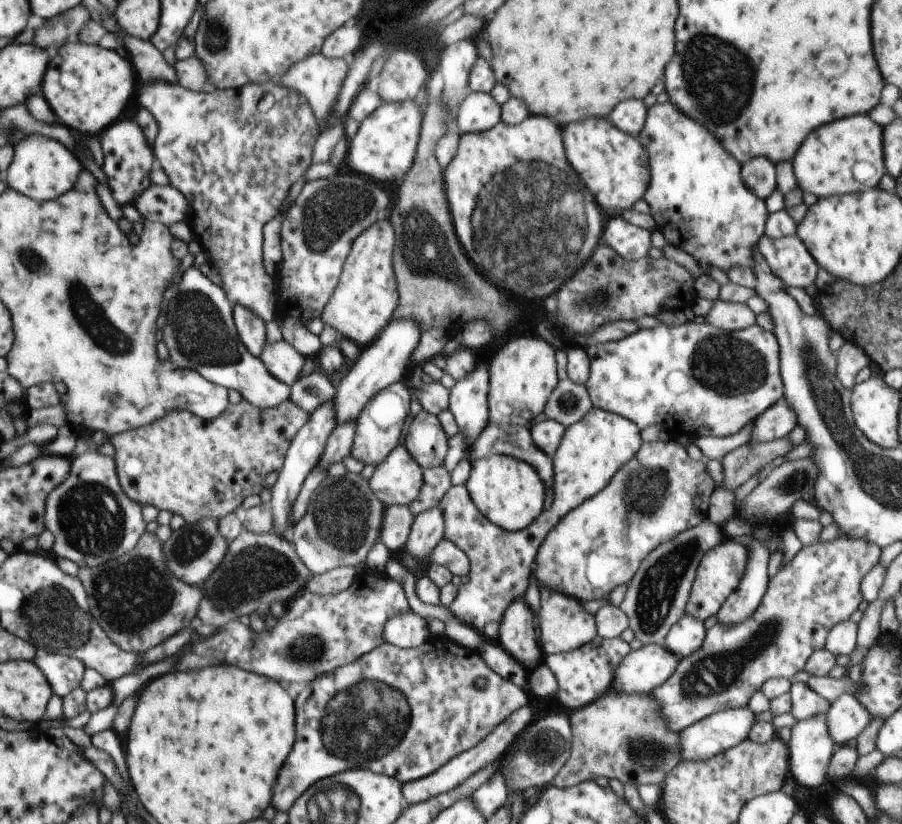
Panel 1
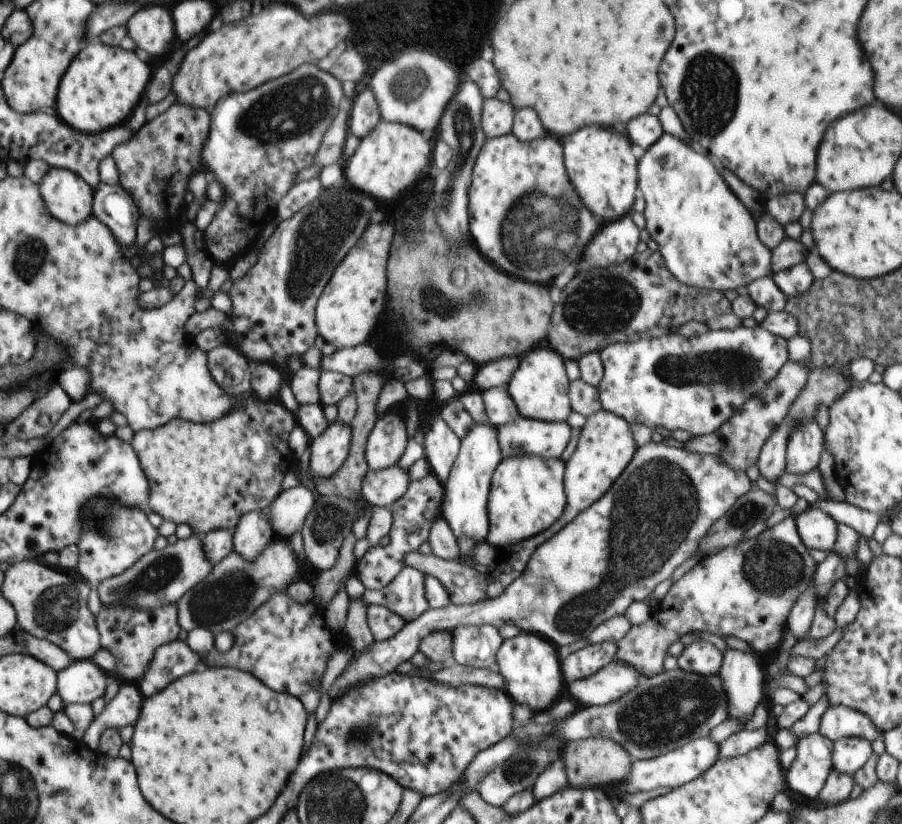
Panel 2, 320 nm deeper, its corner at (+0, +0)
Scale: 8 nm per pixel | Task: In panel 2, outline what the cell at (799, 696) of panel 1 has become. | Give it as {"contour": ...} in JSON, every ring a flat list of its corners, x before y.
{"contour":[[843,705,828,706,820,718,818,728,819,733,832,742,840,738,859,737,866,738,871,743,884,734,876,730,866,714]]}

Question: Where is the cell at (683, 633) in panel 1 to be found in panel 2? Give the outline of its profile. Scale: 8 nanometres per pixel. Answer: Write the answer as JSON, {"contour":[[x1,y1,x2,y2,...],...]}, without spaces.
{"contour":[[700,639,685,646,682,654,677,658,678,669,691,674,716,676,723,664,723,654,710,642]]}

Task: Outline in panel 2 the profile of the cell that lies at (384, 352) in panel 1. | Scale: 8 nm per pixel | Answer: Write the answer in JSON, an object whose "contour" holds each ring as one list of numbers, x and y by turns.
{"contour":[[340,420,328,424,328,428,310,442,310,471,316,478,330,478,347,460,352,440,351,424,342,424]]}

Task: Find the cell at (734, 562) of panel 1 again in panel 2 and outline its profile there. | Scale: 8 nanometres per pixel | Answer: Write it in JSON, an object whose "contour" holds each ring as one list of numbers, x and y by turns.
{"contour":[[791,515,756,538,704,557,672,584,668,594,652,610,649,624,633,626,617,643,616,660,634,666,645,678,655,676,665,670,663,662,669,654,668,648,679,642,680,636,692,632,734,636,761,655,777,651,790,610,800,594,804,594,806,582,810,586,815,578,816,562,808,550]]}

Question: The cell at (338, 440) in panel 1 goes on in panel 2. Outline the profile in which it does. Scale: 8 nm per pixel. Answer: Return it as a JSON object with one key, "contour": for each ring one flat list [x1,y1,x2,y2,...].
{"contour":[[301,483,283,490,268,509,276,537,287,540,294,532,301,532,306,514,316,500,315,494]]}

